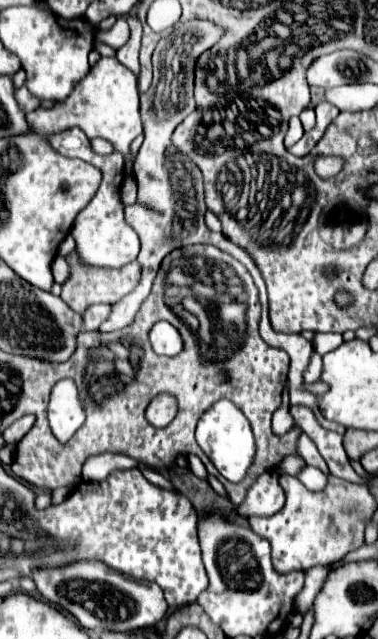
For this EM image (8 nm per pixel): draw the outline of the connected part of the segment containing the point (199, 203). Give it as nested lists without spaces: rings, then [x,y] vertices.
[[[192,19],[176,29],[172,29],[164,39],[160,39],[158,47],[152,55],[152,67],[154,67],[154,81],[152,87],[140,95],[140,113],[144,123],[144,143],[138,151],[138,157],[134,161],[134,177],[138,183],[138,199],[134,205],[126,207],[126,221],[128,225],[140,235],[140,255],[138,261],[142,263],[142,281],[136,291],[132,291],[128,297],[112,305],[110,319],[100,325],[102,333],[120,331],[128,327],[136,313],[140,311],[142,301],[150,295],[152,283],[156,279],[158,267],[162,259],[172,253],[174,249],[180,249],[190,243],[202,243],[210,239],[210,229],[204,223],[206,203],[204,203],[204,179],[202,171],[196,163],[192,163],[188,157],[180,155],[172,145],[172,133],[174,133],[174,121],[186,119],[196,109],[194,99],[194,67],[198,57],[216,45],[220,37],[226,31],[212,23],[202,19]]]

